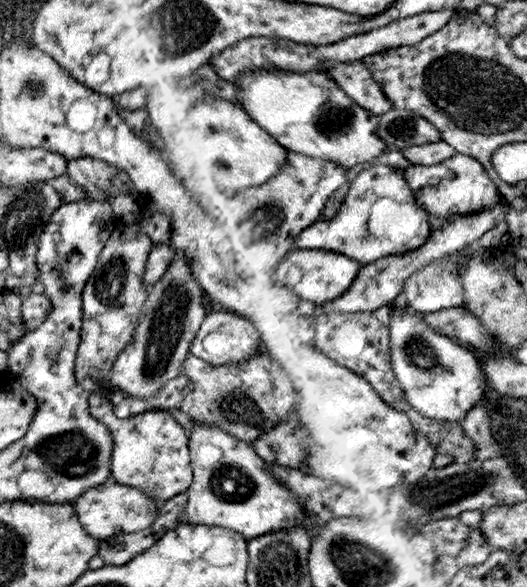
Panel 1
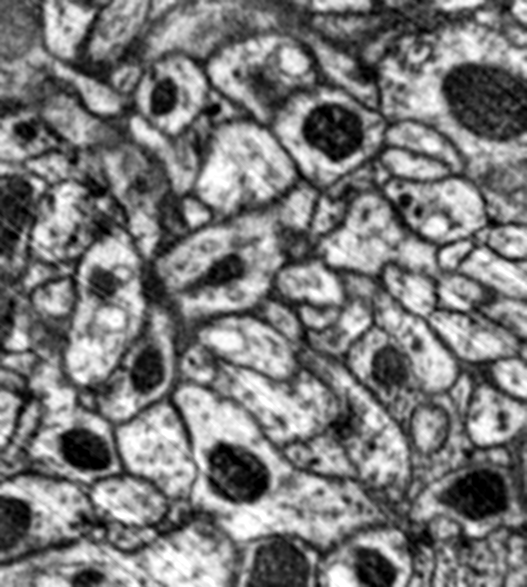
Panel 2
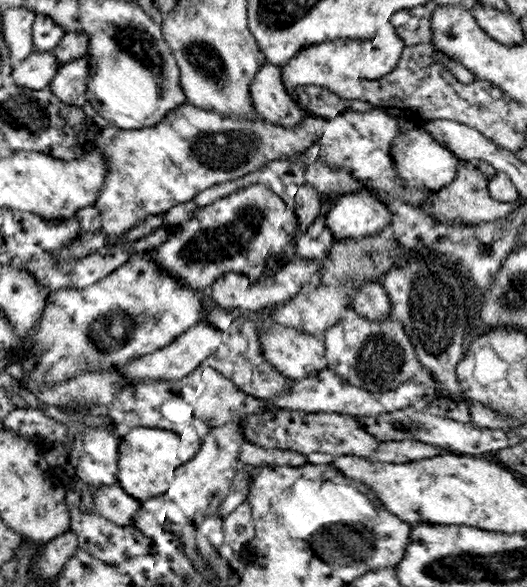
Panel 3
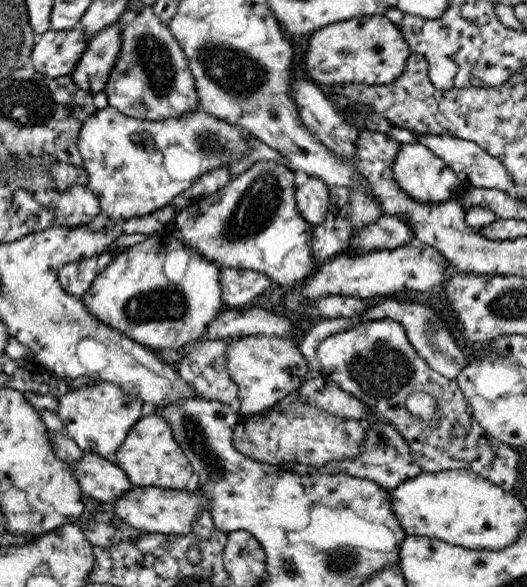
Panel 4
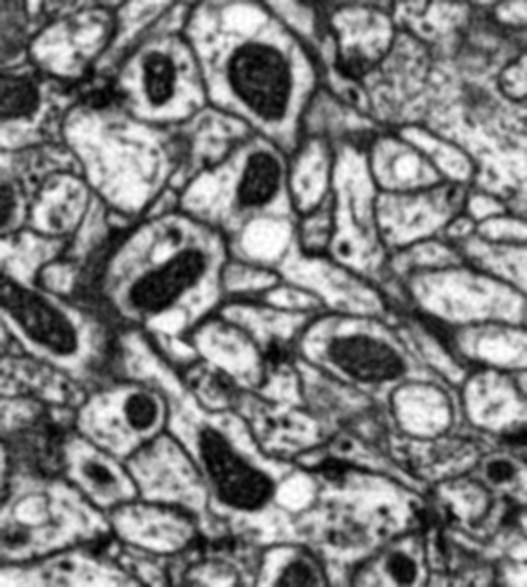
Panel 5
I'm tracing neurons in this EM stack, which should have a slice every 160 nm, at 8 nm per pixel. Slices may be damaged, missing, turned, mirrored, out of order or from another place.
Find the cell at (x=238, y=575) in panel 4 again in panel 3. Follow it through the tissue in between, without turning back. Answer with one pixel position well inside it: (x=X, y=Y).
(x=237, y=528)

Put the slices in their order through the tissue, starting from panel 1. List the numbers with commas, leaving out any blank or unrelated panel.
1, 2, 5, 4, 3

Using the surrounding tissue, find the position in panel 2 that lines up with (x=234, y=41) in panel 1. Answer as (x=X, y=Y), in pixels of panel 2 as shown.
(x=255, y=47)

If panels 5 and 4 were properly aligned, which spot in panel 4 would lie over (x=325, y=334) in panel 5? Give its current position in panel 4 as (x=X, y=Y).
(x=345, y=341)

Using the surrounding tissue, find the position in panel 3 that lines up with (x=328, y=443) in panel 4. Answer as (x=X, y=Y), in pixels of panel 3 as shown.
(x=329, y=430)

